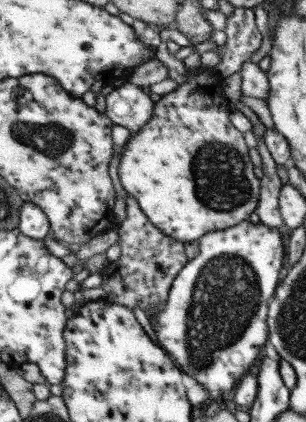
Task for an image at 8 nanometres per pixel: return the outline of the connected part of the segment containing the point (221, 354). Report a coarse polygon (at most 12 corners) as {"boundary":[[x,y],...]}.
{"boundary":[[208,232],[148,319],[184,374],[228,391],[263,354],[284,247]]}

